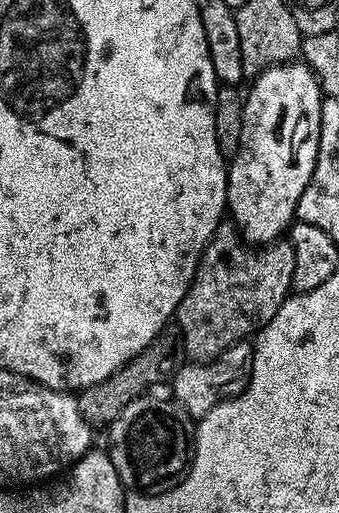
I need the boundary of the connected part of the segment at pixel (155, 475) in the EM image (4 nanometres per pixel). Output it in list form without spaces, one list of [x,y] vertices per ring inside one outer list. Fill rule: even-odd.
[[[146,394],[129,402],[109,426],[105,451],[124,489],[156,496],[187,476],[193,455],[193,420],[174,402],[153,402]]]

